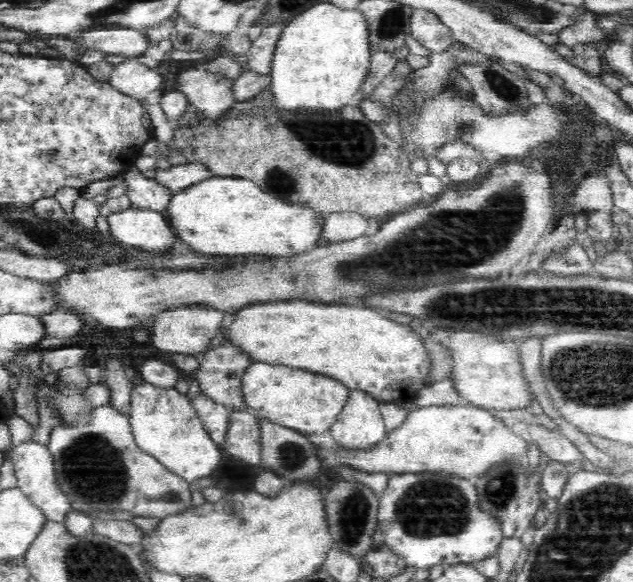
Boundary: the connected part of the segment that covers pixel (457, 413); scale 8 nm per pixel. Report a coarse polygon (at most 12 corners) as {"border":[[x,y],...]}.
{"border":[[471,404],[415,409],[371,444],[311,442],[319,464],[469,478],[526,456]]}

